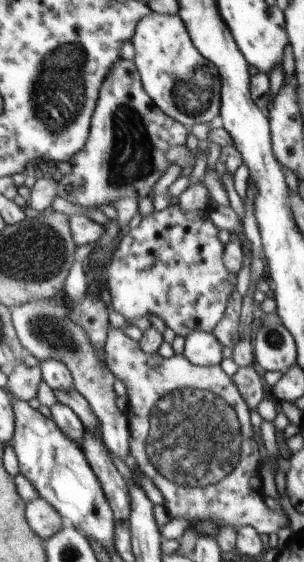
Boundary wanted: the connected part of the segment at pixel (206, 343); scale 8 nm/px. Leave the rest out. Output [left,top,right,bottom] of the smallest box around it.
[183,331,223,365]

